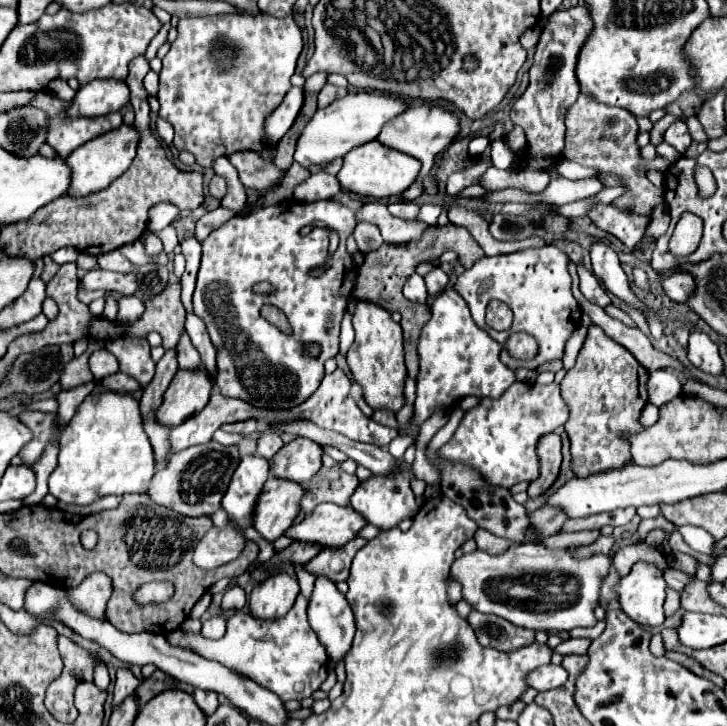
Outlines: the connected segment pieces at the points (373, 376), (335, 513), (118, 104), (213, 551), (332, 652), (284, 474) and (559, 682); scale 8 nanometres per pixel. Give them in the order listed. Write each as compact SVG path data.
M357 302L357 310L353 316L353 328L355 328L355 342L351 344L347 352L347 364L351 371L353 380L363 388L363 398L373 410L391 410L399 412L405 404L403 388L407 380L407 370L405 370L405 360L403 360L403 332L397 322L391 320L391 314L375 304L369 302Z
M319 504L311 516L305 516L299 524L287 528L285 536L299 542L319 544L321 548L337 548L353 540L365 524L363 516L353 508Z
M93 80L91 84L83 84L71 104L65 108L65 116L87 116L87 118L95 118L95 116L103 116L115 110L121 110L125 104L129 102L129 88L125 82L119 80Z
M211 528L195 548L193 562L199 568L217 568L227 564L239 556L245 546L245 538L237 532L237 528Z
M319 576L315 580L315 590L311 594L309 600L309 608L307 608L307 616L309 616L309 624L311 628L317 632L321 644L327 650L327 656L333 664L345 660L347 652L351 650L351 640L355 636L355 616L351 612L349 602L345 600L345 596L335 588L335 584L323 576Z
M299 436L273 456L271 474L283 480L295 480L297 484L307 484L309 478L321 468L321 456L323 450L317 442Z
M545 664L539 666L537 670L533 670L527 676L527 684L539 692L543 690L553 690L563 686L567 680L567 670L561 664Z

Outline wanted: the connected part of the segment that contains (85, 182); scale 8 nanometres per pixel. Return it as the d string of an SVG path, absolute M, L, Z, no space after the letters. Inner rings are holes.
M123 124L117 130L111 130L103 136L97 136L93 140L89 140L87 144L79 146L77 150L73 150L65 160L67 166L71 168L71 184L65 196L71 198L79 198L79 196L89 196L91 192L103 190L107 188L107 184L111 184L115 178L119 178L133 162L135 158L135 148L139 142L139 134L133 126Z

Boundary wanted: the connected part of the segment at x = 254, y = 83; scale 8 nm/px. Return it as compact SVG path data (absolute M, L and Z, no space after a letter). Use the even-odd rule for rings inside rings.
M221 14L183 18L179 20L177 32L177 40L171 44L171 50L163 58L157 94L161 104L159 116L175 128L173 146L177 150L189 150L197 158L197 164L203 168L211 168L211 162L219 156L231 156L241 150L259 152L263 138L263 120L291 88L289 80L295 72L295 62L303 48L301 28L293 20L293 16L275 18L269 14ZM223 48L229 48L233 54L223 56Z

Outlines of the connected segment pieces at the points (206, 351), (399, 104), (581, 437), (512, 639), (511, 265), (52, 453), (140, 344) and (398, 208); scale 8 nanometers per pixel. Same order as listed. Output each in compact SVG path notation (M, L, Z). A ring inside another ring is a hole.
M187 314L187 322L185 322L185 330L193 342L193 346L197 348L197 352L201 354L201 362L203 362L203 368L207 370L207 374L211 378L215 378L215 348L211 344L211 338L205 330L205 324L201 318L197 318L195 314Z
M381 92L347 94L345 98L331 102L327 108L317 110L315 116L307 122L297 140L295 162L299 162L303 168L311 168L327 164L335 158L343 158L355 146L375 140L377 134L381 132L381 126L391 118L395 118L399 112L405 112L407 108L409 104L405 102L405 98L399 96L389 96Z
M599 326L589 328L575 366L561 382L561 396L569 406L565 432L571 442L571 470L577 476L623 466L631 460L627 436L645 430L639 416L647 404L647 376L649 372L627 348L611 340Z
M471 610L471 614L467 616L467 622L471 622L471 628L475 630L479 644L497 648L497 650L509 650L509 648L515 650L531 644L535 638L533 630L519 628L493 614L481 614Z
M545 244L543 248L523 250L515 254L501 254L501 256L491 256L491 258L485 256L457 278L455 290L467 302L475 324L487 330L493 340L503 344L503 340L507 340L509 334L519 332L519 330L535 336L539 344L539 354L533 360L515 360L507 354L507 350L501 352L501 362L511 370L519 370L519 368L535 370L537 366L545 362L561 360L565 354L567 340L573 336L573 332L577 330L581 322L581 306L577 304L571 292L569 256L553 244L551 246ZM493 298L509 304L509 308L515 314L511 328L505 332L497 332L485 324L485 308L489 300Z
M59 444L47 446L47 450L41 456L41 460L31 466L35 470L35 474L37 474L37 488L35 488L33 494L29 494L23 500L23 504L39 504L43 500L43 496L47 494L47 478L49 478L51 470L57 464L57 452L59 452Z
M111 340L105 348L119 360L119 370L137 378L147 386L155 374L155 362L149 356L149 342L143 340Z
M391 202L389 212L397 218L403 218L403 220L417 220L419 204L415 204L415 202Z

